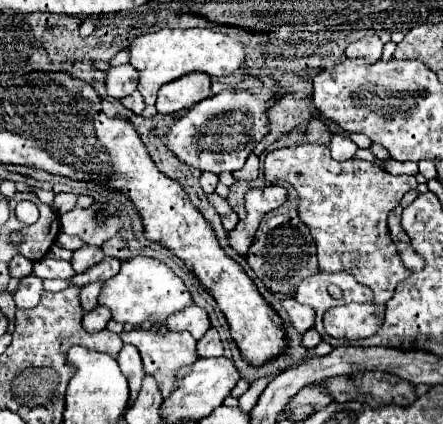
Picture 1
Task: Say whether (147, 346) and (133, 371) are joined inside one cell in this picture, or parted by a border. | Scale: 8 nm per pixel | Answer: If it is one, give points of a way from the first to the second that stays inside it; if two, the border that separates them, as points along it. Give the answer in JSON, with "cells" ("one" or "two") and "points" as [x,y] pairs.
{"cells":"two","points":[[125,345],[132,345],[138,349],[138,352],[140,353],[143,362],[143,367],[146,376]]}

